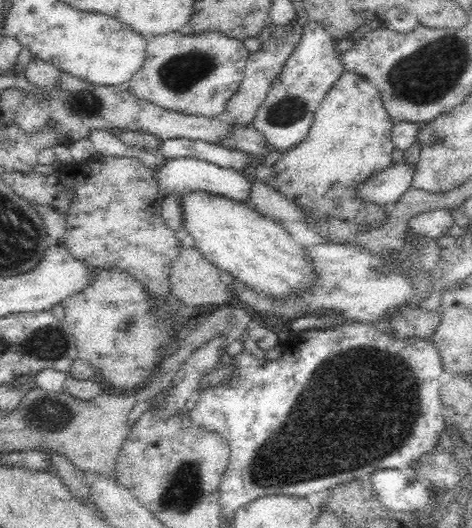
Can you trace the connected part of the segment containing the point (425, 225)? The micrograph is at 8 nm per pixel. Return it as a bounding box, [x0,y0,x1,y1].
[408,207,456,239]

